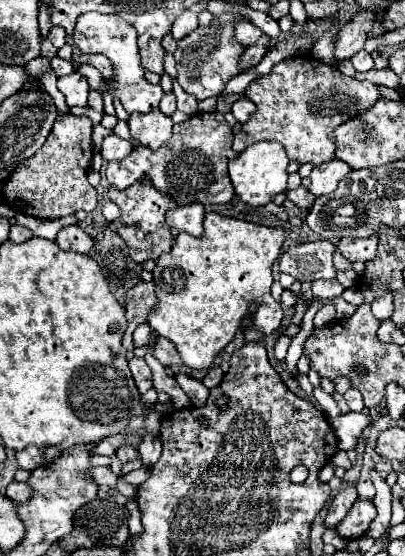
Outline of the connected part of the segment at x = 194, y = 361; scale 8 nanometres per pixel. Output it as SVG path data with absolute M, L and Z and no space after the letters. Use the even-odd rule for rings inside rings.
M208 212L200 240L180 232L174 248L158 258L152 276L160 302L148 314L148 324L158 336L176 344L188 368L208 370L238 330L256 330L268 336L280 328L284 310L270 296L270 286L272 264L282 252L284 238L282 228L268 228ZM250 304L258 308L244 326L242 322L248 318Z

